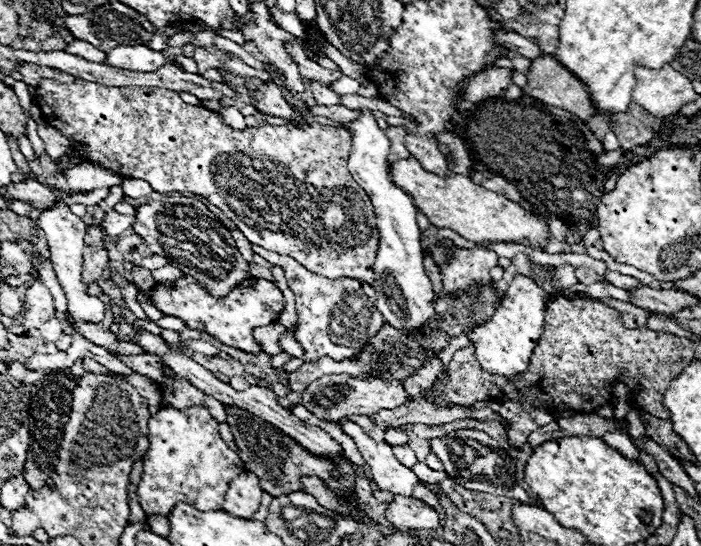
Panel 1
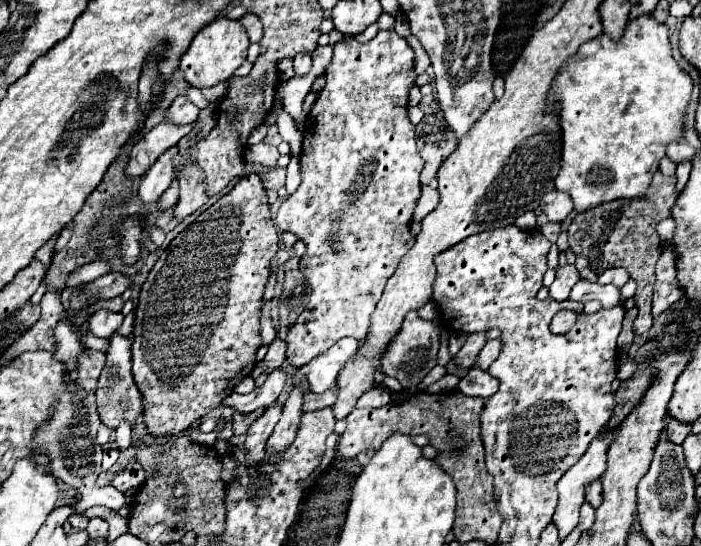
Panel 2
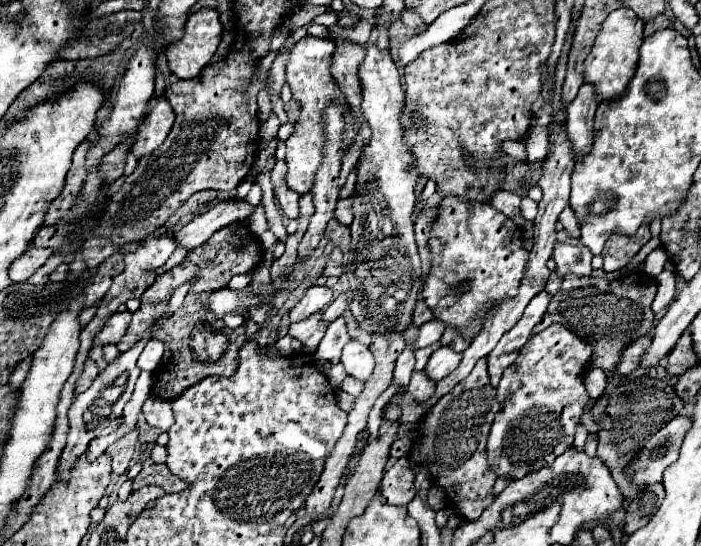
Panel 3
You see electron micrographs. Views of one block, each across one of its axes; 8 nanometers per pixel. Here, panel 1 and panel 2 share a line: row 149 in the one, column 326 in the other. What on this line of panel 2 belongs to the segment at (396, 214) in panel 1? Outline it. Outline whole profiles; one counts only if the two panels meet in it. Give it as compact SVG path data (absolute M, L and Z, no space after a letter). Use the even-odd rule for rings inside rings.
M342 338L338 340L328 352L316 356L312 362L302 366L298 374L294 376L294 382L300 382L302 378L308 380L312 392L324 392L332 386L336 386L336 378L340 370L356 358L360 348L358 340L352 338Z

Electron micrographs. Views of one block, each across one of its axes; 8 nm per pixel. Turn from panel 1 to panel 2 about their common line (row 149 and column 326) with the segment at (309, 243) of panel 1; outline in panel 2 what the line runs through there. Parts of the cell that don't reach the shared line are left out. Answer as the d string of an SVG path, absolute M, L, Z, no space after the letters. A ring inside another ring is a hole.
M380 30L370 42L358 42L354 38L342 40L340 44L336 44L334 48L334 56L332 62L326 68L326 86L322 88L322 92L318 94L308 118L306 118L306 126L304 126L304 144L302 144L302 156L300 156L300 172L302 172L302 184L298 186L298 190L280 206L278 214L276 214L276 226L282 228L284 232L292 232L298 236L298 240L306 242L306 252L300 258L300 270L302 274L308 278L312 294L310 294L310 302L304 308L304 312L298 316L296 324L290 328L290 334L286 338L288 342L288 360L292 366L304 366L308 364L314 356L324 354L336 340L344 338L344 336L352 336L356 340L364 340L370 328L370 318L372 312L376 310L376 304L384 292L384 286L388 282L388 278L392 276L392 272L396 270L400 258L412 248L414 244L414 236L410 236L410 218L416 206L416 200L420 198L420 172L424 166L424 160L420 156L420 152L416 150L416 140L414 140L414 126L408 120L408 88L414 82L414 50L410 48L410 44L400 38L394 30L386 32Z

